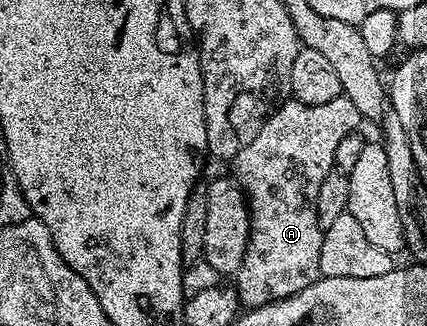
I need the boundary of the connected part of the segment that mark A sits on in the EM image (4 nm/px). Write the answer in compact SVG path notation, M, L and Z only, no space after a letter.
M344 96L327 100L327 104L288 101L270 113L269 119L259 128L255 140L240 150L231 163L232 177L244 190L245 200L249 203L249 243L243 264L239 264L235 275L237 300L245 308L266 306L287 296L295 296L295 292L303 292L307 284L321 277L319 248L323 248L323 231L315 208L319 184L323 184L330 170L334 169L336 162L333 161L337 158L341 141L363 122L359 108L355 108L355 104L351 104L351 100Z

